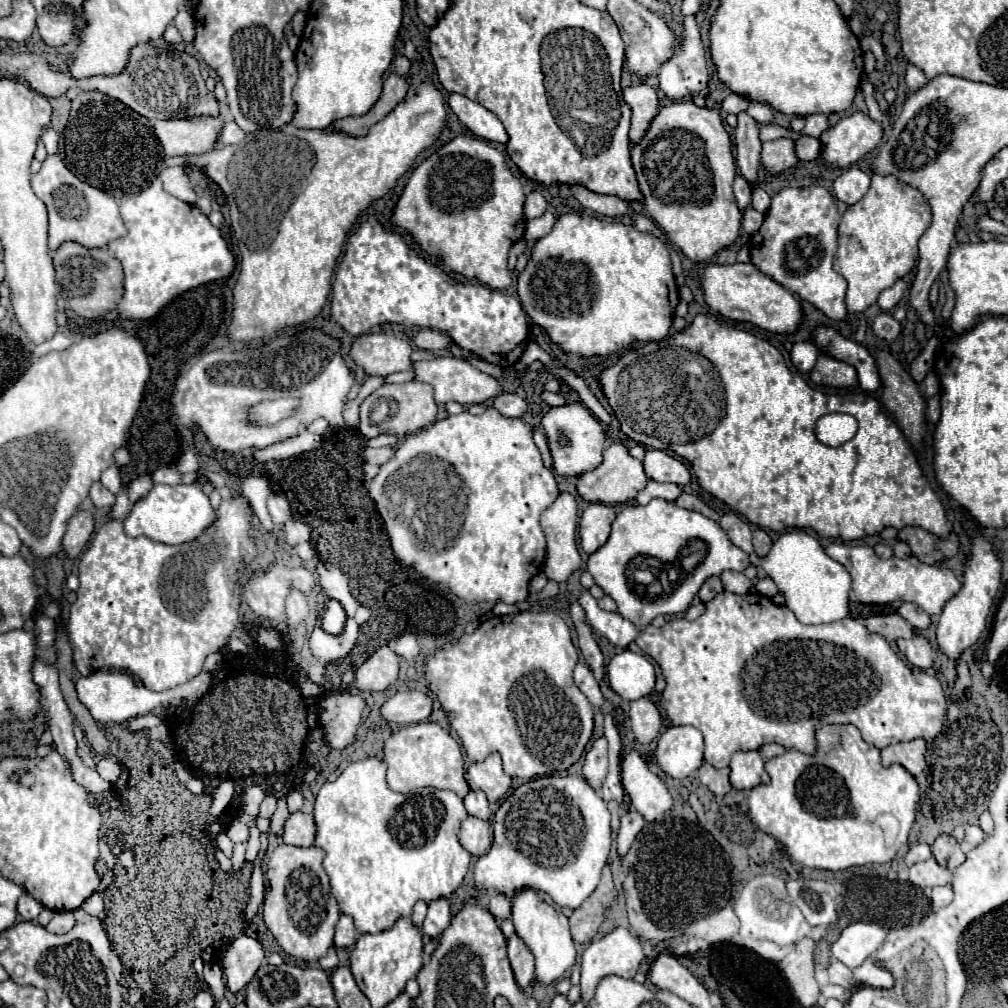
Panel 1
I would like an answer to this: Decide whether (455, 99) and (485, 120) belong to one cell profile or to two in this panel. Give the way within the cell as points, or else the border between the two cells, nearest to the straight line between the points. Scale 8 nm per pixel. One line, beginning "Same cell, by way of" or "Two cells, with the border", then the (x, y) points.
Same cell, by way of (472, 118), (484, 115)

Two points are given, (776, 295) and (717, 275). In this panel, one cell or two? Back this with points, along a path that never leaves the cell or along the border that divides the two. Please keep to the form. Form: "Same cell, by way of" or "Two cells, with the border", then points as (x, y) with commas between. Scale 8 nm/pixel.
Same cell, by way of (743, 303), (727, 279)

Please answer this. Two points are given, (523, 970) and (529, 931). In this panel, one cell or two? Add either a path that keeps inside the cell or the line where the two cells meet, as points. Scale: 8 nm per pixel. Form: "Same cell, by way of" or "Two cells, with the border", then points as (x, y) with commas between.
Two cells, with the border (515, 933), (517, 934), (517, 937), (521, 938), (521, 941), (524, 941), (526, 948), (528, 948), (528, 950), (532, 952), (535, 960), (532, 985)

